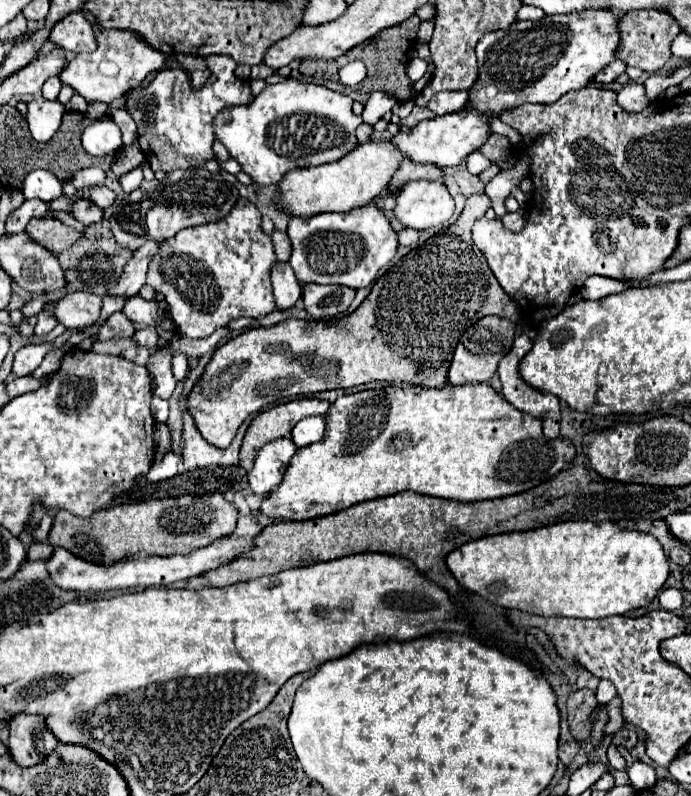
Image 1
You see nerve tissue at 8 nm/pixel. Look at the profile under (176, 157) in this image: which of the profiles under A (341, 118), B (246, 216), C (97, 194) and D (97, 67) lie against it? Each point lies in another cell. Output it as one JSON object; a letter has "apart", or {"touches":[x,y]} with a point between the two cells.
{"A":{"touches":[227,108]},"B":"apart","C":"apart","D":{"touches":[132,89]}}

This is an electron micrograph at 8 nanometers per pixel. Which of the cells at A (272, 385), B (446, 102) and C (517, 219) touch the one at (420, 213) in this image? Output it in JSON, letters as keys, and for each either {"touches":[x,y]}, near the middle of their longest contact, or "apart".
{"A":{"touches":[446,225]},"B":"apart","C":"apart"}

